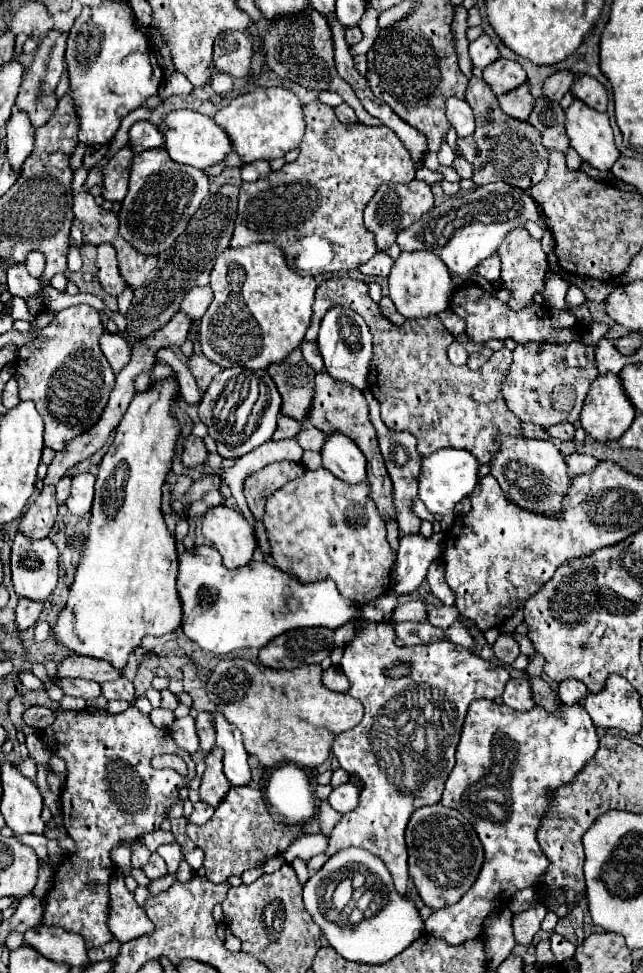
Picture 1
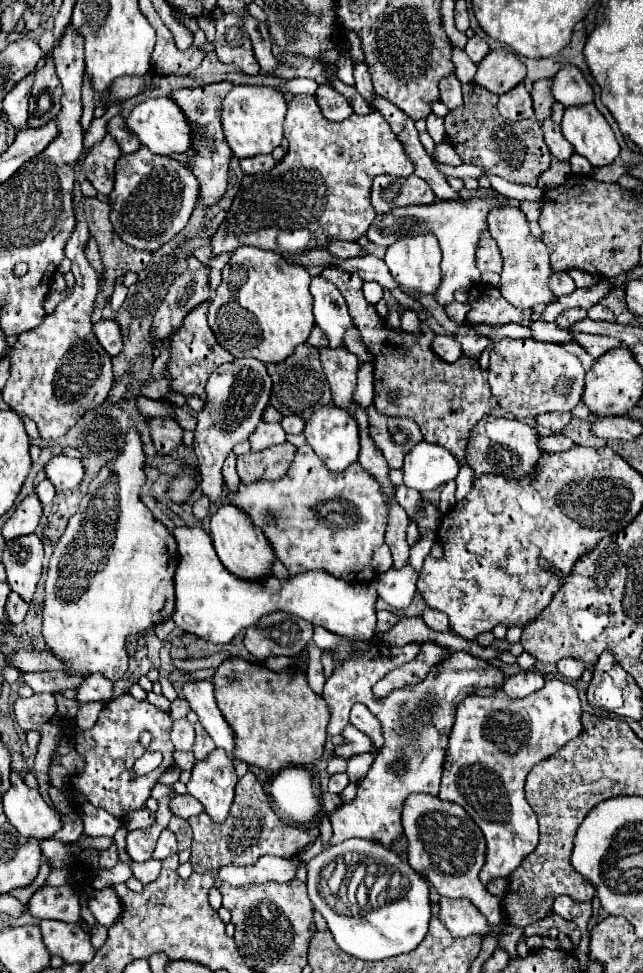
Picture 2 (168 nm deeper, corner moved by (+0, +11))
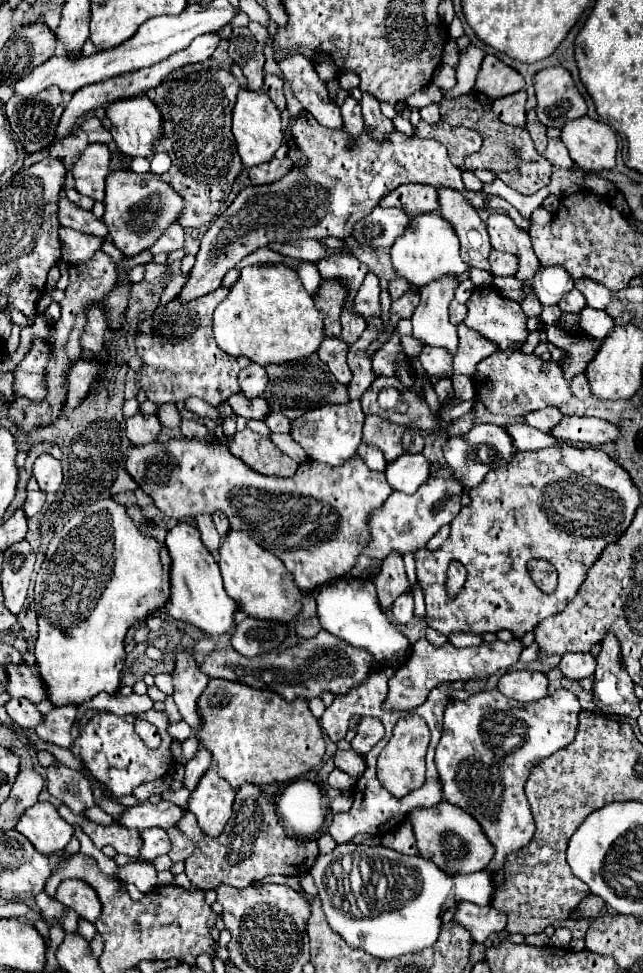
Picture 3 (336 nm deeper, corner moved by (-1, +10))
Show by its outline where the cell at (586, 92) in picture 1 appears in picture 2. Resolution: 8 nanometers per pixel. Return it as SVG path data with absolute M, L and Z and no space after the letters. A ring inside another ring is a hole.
M562 65L562 69L552 77L552 97L564 107L574 107L592 103L594 91L578 67Z

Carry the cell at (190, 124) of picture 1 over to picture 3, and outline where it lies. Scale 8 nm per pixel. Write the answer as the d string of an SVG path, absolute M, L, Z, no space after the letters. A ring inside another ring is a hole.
M145 94L117 102L117 106L107 106L107 116L111 120L111 134L121 152L143 158L155 154L155 144L163 136L165 122L155 102Z

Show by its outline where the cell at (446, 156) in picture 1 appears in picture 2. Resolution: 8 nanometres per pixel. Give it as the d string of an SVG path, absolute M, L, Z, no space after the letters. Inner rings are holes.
M430 113L430 115L426 117L426 131L428 131L428 135L434 139L434 143L442 143L444 137L446 137L444 119L442 119L442 117L436 117L434 113Z

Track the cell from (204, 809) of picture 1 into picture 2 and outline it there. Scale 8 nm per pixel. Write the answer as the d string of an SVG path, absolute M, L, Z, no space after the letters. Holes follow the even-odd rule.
M176 795L170 799L168 803L172 815L180 817L180 819L190 819L192 815L200 815L204 811L204 807L200 805L200 801L194 801L192 795Z

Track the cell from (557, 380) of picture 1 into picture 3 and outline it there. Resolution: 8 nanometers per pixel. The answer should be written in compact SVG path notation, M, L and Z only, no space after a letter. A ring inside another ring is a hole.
M497 350L481 366L477 366L477 394L487 410L505 416L525 416L533 410L547 406L563 406L571 394L571 380L565 378L565 370L555 360L543 360L535 354L525 354L519 350Z

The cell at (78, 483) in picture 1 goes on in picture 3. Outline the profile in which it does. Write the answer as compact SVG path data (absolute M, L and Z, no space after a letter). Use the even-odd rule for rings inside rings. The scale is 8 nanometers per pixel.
M41 454L35 460L33 466L33 476L39 482L39 488L45 492L57 492L57 472L63 472L61 462L57 458L53 458L51 454Z

